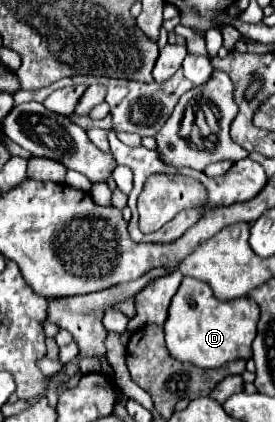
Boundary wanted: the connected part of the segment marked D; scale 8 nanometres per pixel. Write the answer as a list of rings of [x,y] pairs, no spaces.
[[[185,276],[169,306],[169,318],[165,322],[165,342],[173,358],[181,362],[193,362],[201,368],[219,368],[231,360],[251,358],[251,342],[257,334],[257,320],[259,308],[253,300],[217,300],[207,282]]]

